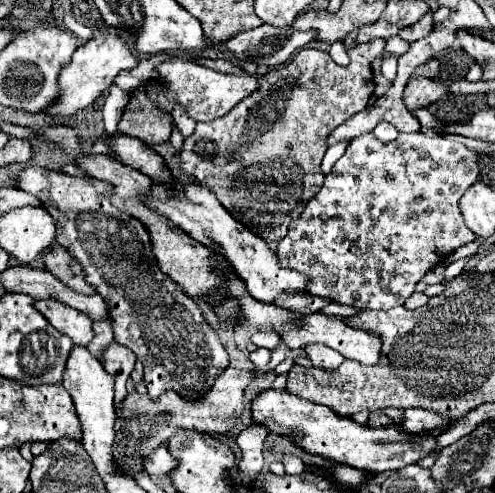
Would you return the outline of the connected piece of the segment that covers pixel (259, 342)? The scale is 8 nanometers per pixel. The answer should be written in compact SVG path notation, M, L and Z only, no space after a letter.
M257 331L251 335L251 341L257 347L265 347L265 349L275 349L279 345L279 335L271 333L271 331Z

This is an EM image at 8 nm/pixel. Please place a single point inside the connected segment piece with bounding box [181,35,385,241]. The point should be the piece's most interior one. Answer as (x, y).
(263, 160)

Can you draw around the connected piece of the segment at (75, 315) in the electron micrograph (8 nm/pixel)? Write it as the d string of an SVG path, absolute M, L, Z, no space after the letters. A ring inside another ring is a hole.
M45 299L37 301L37 309L43 313L43 317L63 335L71 337L75 345L87 345L93 339L93 321L87 319L87 315L67 307L65 303Z

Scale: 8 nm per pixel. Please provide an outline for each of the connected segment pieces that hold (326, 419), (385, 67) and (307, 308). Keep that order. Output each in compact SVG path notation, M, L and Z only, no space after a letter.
M269 389L253 399L251 407L255 423L265 425L271 433L291 441L309 455L319 455L333 463L349 465L369 473L397 471L405 465L417 463L417 459L429 455L435 449L437 439L411 439L411 433L397 431L397 425L389 427L369 427L359 425L349 417L339 417L325 405L315 405L303 401L289 391Z
M387 55L383 59L383 65L381 65L381 73L387 81L393 81L395 75L397 75L397 57L395 55Z
M287 295L287 299L279 299L279 307L285 307L287 311L295 311L299 315L311 315L311 313L317 313L321 311L327 303L327 299L319 299L315 295Z

